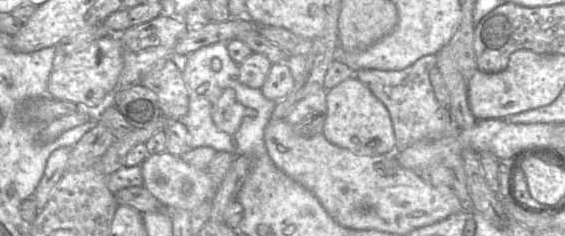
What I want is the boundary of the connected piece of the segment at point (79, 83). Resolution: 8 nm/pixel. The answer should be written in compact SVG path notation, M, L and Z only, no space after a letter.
M102 37L87 48L66 55L62 67L53 70L50 75L48 93L58 100L83 103L90 109L102 111L101 104L113 91L122 68L122 46L118 37Z

